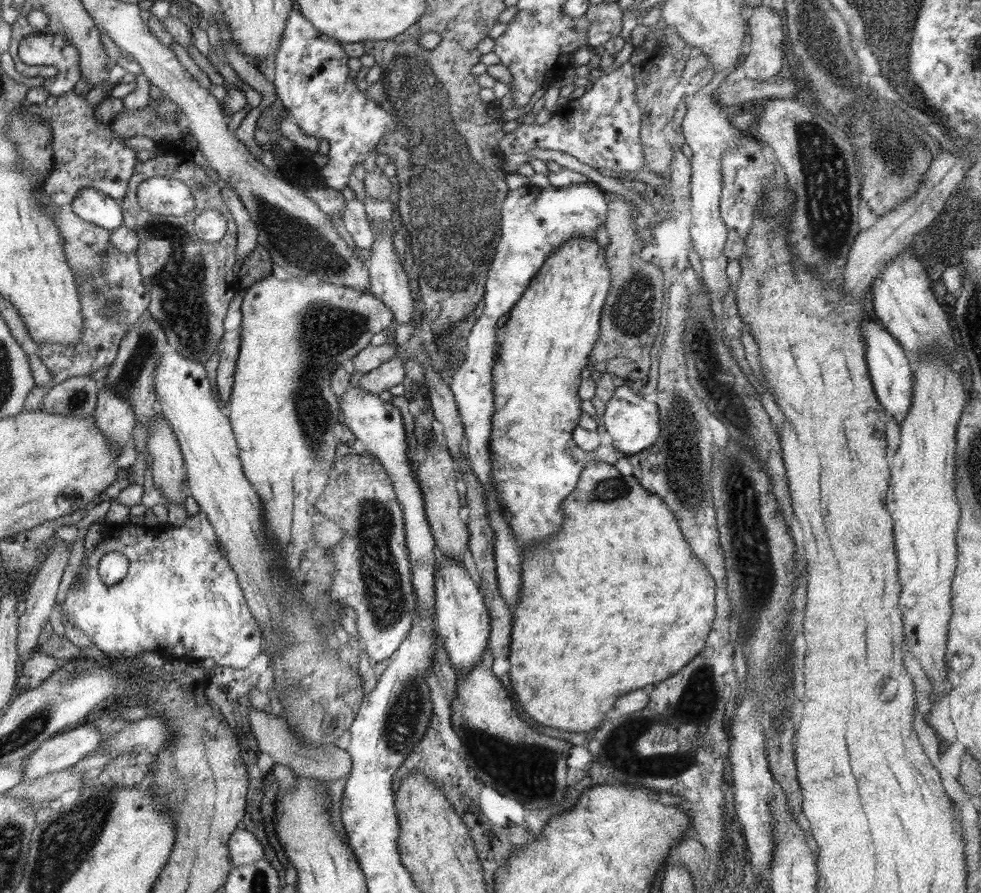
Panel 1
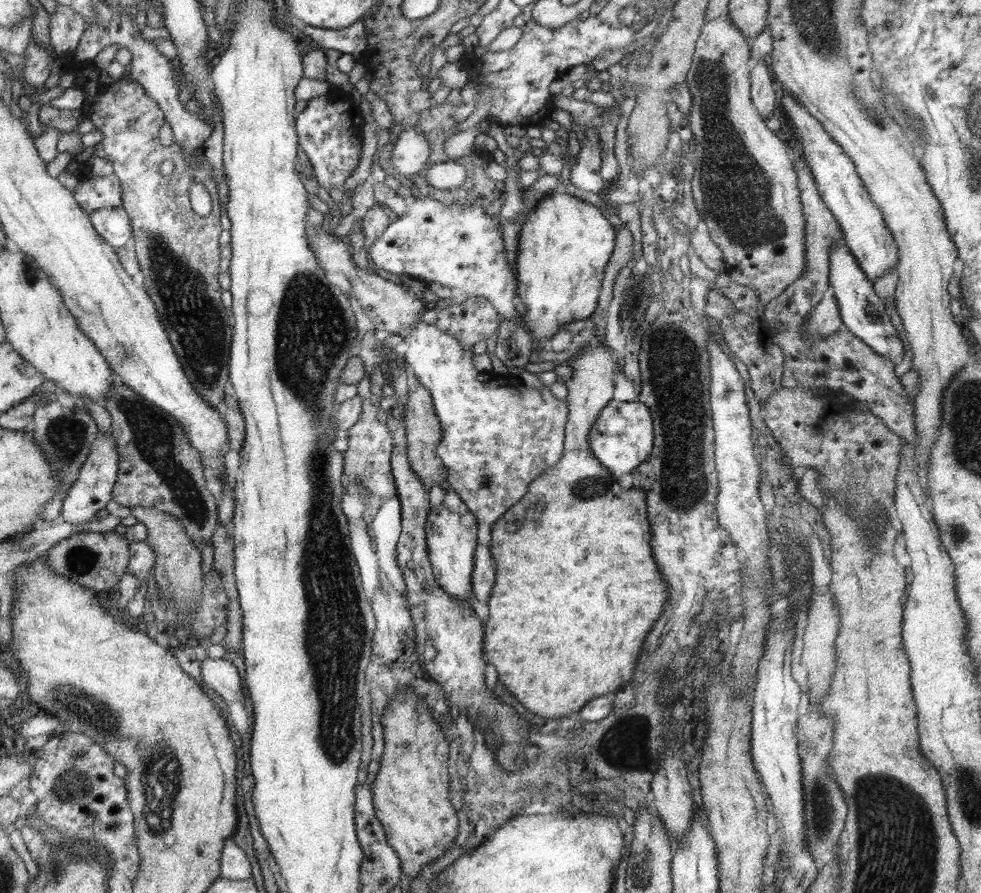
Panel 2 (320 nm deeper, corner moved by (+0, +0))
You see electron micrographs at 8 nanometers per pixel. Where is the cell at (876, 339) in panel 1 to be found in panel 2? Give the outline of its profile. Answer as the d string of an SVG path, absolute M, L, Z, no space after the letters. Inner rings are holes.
M844 240L836 243L831 248L829 277L841 319L849 328L850 333L856 335L874 352L885 356L894 364L900 364L905 352L904 342L898 337L898 330L892 325L890 315L886 313L885 301L878 298L873 282L868 280L865 272L859 267L857 260Z

